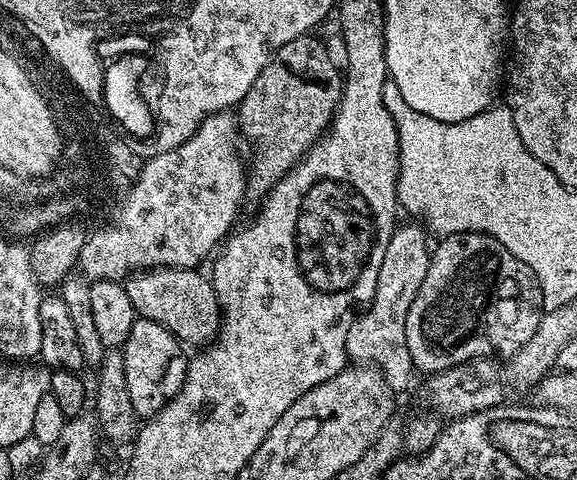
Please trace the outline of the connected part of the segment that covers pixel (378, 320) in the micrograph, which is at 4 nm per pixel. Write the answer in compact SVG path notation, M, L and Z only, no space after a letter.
M404 223L398 224L393 230L391 239L387 243L387 251L383 251L383 264L379 267L379 279L375 283L375 295L371 299L371 303L365 306L363 312L354 321L351 331L347 331L347 343L345 344L345 356L350 362L358 365L374 365L375 368L385 377L385 381L393 391L399 391L399 389L405 389L409 385L409 380L415 376L415 370L413 367L413 360L411 359L411 351L407 351L407 331L405 330L405 324L407 323L407 311L411 311L411 303L415 303L415 295L419 291L419 287L423 287L423 278L427 275L427 267L429 266L429 254L431 252L431 241L427 236L426 230L422 228L420 224L409 223L413 225L404 225Z

